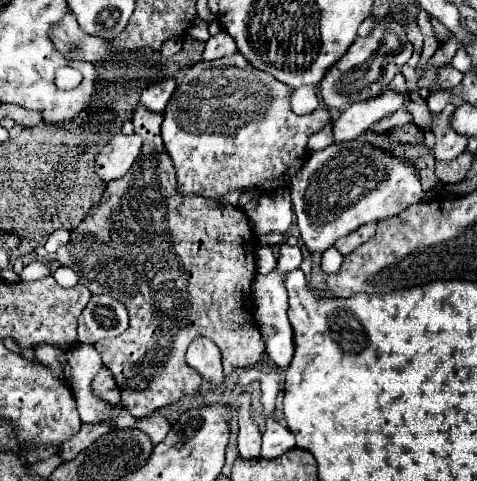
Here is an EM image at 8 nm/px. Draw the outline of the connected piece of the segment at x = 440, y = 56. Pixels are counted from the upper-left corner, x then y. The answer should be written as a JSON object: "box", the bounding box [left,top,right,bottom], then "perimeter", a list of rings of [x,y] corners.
{"box":[431,38,461,67],"perimeter":[[[452,38],[451,44],[445,44],[443,43],[434,53],[434,55],[431,58],[431,61],[433,65],[437,67],[441,67],[446,64],[450,64],[456,51],[461,48],[457,44],[457,39]]]}

